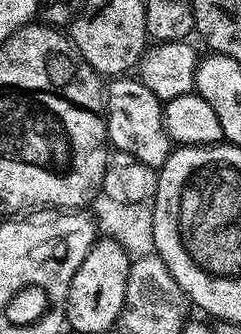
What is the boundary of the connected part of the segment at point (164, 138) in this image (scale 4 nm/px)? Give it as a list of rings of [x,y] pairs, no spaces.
[[[112,78],[106,84],[108,143],[147,168],[160,169],[174,145],[164,129],[162,101],[138,78]]]

